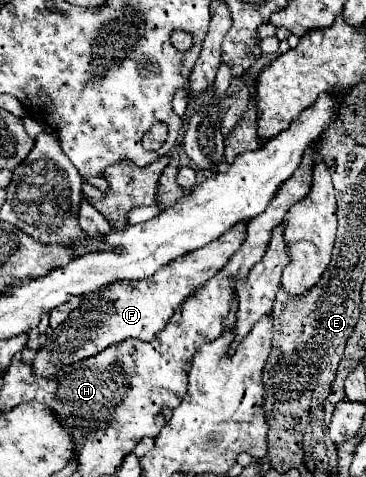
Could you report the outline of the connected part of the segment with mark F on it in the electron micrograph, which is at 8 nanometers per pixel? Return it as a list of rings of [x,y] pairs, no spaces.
[[[238,223],[238,227],[230,227],[230,231],[222,235],[222,239],[216,239],[206,247],[180,255],[178,259],[170,261],[166,267],[160,267],[160,271],[156,271],[150,279],[118,281],[106,285],[94,295],[84,295],[82,305],[76,311],[72,311],[70,317],[50,333],[46,345],[36,353],[32,361],[34,375],[50,379],[62,367],[98,355],[110,345],[122,343],[126,339],[140,339],[140,341],[154,339],[166,327],[170,315],[184,303],[184,299],[190,297],[200,285],[208,283],[242,247],[244,239],[246,239],[246,225]]]

